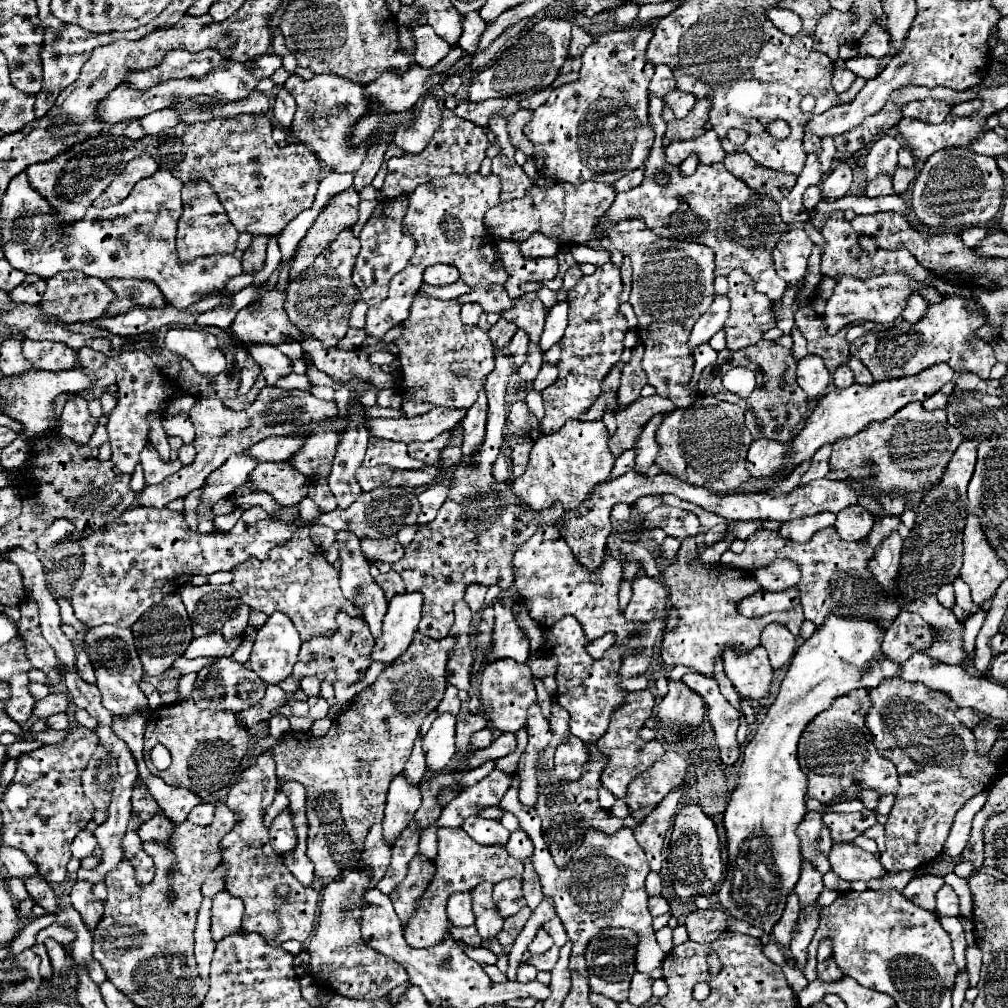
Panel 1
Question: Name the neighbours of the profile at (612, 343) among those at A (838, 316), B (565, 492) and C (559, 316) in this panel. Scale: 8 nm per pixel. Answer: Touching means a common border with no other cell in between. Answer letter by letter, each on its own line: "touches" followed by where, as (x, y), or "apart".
A: apart
B: touches (560, 427)
C: touches (567, 320)

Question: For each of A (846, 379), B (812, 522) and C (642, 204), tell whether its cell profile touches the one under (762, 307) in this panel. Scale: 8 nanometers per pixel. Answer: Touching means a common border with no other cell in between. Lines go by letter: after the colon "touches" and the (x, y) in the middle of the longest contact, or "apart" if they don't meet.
A: apart
B: apart
C: touches (752, 283)

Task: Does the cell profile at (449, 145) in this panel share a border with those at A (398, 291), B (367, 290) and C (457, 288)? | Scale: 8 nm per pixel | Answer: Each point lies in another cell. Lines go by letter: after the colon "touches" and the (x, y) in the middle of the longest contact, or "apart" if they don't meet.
A: touches (443, 176)
B: touches (395, 196)
C: apart

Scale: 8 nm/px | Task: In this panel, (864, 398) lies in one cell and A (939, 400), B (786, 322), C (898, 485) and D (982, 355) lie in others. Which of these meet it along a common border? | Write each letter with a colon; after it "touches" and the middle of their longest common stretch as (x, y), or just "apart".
A: touches (938, 390)
B: apart
C: touches (877, 420)
D: touches (920, 371)

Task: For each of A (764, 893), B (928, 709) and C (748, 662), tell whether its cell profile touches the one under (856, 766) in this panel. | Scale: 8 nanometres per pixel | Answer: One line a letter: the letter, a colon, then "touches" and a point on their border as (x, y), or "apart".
A: touches (806, 727)
B: touches (876, 747)
C: apart

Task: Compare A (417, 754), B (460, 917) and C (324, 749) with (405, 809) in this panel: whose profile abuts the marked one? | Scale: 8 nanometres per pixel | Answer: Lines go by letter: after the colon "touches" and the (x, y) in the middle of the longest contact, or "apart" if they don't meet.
A: touches (409, 780)
B: apart
C: touches (386, 794)

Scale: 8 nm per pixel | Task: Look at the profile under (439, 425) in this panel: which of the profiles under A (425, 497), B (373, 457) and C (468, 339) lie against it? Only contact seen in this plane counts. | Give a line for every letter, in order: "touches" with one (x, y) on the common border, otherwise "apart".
A: apart
B: touches (389, 438)
C: touches (433, 408)

